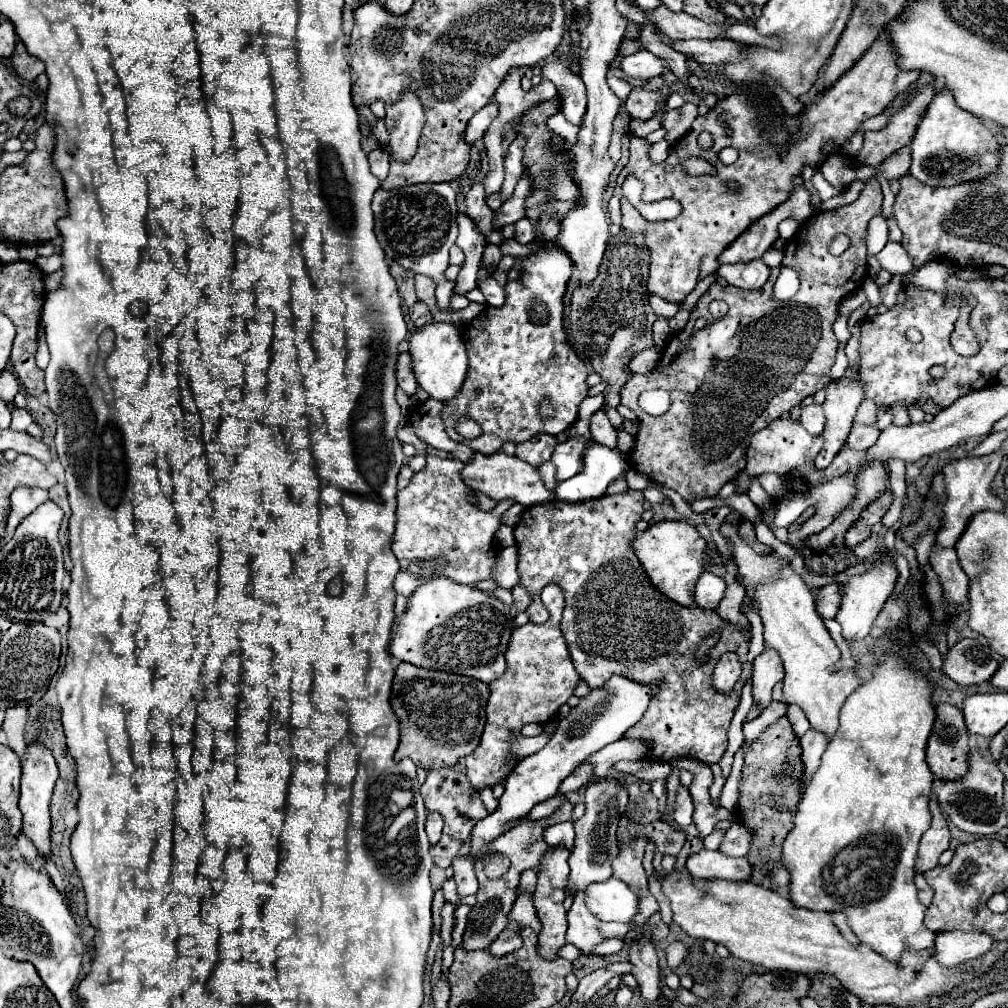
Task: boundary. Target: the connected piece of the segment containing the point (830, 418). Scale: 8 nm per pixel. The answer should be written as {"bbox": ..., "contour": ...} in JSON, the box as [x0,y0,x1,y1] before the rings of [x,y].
{"bbox":[815,378,863,470],"contour":[[[841,378],[837,382],[831,382],[825,386],[827,400],[823,404],[825,412],[825,430],[823,430],[823,448],[815,456],[815,466],[819,470],[827,468],[837,452],[841,450],[843,442],[847,440],[851,426],[853,426],[853,416],[863,400],[863,388],[857,378],[847,380]]]}

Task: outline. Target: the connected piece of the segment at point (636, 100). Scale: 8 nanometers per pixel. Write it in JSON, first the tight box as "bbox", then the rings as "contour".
{"bbox":[625,88,659,120],"contour":[[[633,88],[627,102],[625,102],[625,108],[633,118],[649,120],[655,114],[655,110],[659,108],[659,92]]]}

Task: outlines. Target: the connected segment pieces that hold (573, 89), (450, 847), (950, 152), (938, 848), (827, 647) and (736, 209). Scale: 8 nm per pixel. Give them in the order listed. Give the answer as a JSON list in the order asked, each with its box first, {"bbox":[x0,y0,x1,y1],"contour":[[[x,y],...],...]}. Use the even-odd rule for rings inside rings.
[{"bbox":[543,62,585,126],"contour":[[[547,62],[543,66],[543,78],[549,78],[559,94],[561,94],[561,112],[563,116],[575,124],[581,126],[583,112],[585,112],[585,84],[579,80],[577,74],[573,74],[569,68],[565,68],[559,62]]]},{"bbox":[421,768,487,868],"contour":[[[441,768],[427,772],[427,780],[421,786],[421,796],[425,800],[425,806],[429,812],[439,812],[443,816],[443,834],[441,840],[433,846],[433,862],[439,868],[449,868],[453,864],[453,858],[457,856],[469,856],[471,852],[471,832],[479,820],[487,816],[487,810],[479,798],[479,792],[471,786],[465,774],[453,770],[453,768]]]},{"bbox":[909,88,1001,186],"contour":[[[943,88],[927,106],[917,134],[911,140],[911,168],[909,174],[929,186],[955,186],[963,182],[983,180],[997,172],[1001,160],[1001,144],[981,118],[957,106],[953,92]]]},{"bbox":[917,796,949,872],"contour":[[[931,796],[931,828],[921,836],[919,854],[917,854],[917,872],[927,872],[937,866],[939,856],[949,848],[949,826],[945,816],[939,810],[937,796]]]},{"bbox":[721,524,861,736],"contour":[[[723,524],[721,534],[735,544],[735,564],[739,566],[737,580],[745,586],[747,598],[751,598],[757,614],[765,626],[765,646],[775,648],[785,666],[783,702],[797,704],[807,714],[811,728],[821,728],[825,736],[833,736],[839,726],[839,710],[847,696],[861,684],[855,670],[839,670],[835,674],[829,668],[839,662],[841,652],[829,636],[821,616],[815,610],[815,594],[793,572],[791,566],[781,566],[781,558],[775,554],[759,556],[737,534],[737,524]]]},{"bbox":[615,32,919,302],"contour":[[[883,32],[873,42],[869,52],[865,52],[863,58],[849,72],[845,72],[833,88],[821,92],[801,116],[795,116],[791,120],[791,130],[781,120],[767,120],[761,124],[757,120],[757,106],[747,102],[749,98],[741,92],[719,100],[705,118],[697,116],[697,120],[693,122],[693,130],[671,146],[669,158],[659,166],[649,162],[649,144],[633,136],[631,158],[617,178],[615,196],[621,198],[623,228],[629,232],[645,232],[647,236],[647,246],[651,248],[651,272],[647,282],[649,292],[667,298],[669,302],[683,302],[683,298],[695,288],[701,278],[719,270],[719,254],[741,232],[745,232],[755,220],[771,212],[771,208],[787,200],[793,190],[793,178],[803,172],[803,166],[819,164],[821,148],[825,142],[835,140],[837,146],[843,146],[847,138],[859,130],[865,118],[881,114],[897,94],[905,92],[919,78],[919,74],[919,70],[901,70],[897,66],[895,46],[891,44],[889,32]],[[727,128],[733,130],[731,136],[725,136]],[[703,130],[713,134],[715,144],[711,150],[701,150],[697,144],[697,136]],[[725,146],[733,146],[739,152],[737,162],[731,166],[721,164],[717,158],[719,150]],[[689,156],[705,158],[717,168],[717,174],[699,178],[687,176],[681,170],[681,162]],[[665,166],[673,166],[673,170],[667,172]],[[627,176],[637,176],[645,184],[643,202],[675,198],[683,204],[683,212],[673,220],[647,222],[631,202],[623,200],[621,184]],[[727,182],[737,182],[739,190],[729,192]]]}]

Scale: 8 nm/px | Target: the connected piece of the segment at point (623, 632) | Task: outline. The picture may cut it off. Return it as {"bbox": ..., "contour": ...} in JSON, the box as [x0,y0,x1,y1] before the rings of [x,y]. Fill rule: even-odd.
{"bbox":[515,492,753,764],"contour":[[[639,492],[601,496],[597,500],[585,500],[575,504],[553,500],[527,508],[519,524],[515,526],[515,540],[519,550],[519,584],[531,596],[527,616],[531,624],[541,622],[539,616],[547,610],[539,594],[547,584],[557,584],[565,594],[565,610],[561,620],[563,638],[567,642],[569,654],[573,654],[573,666],[577,674],[591,688],[601,688],[611,674],[627,676],[631,680],[639,680],[641,684],[661,682],[659,692],[655,694],[655,698],[651,698],[647,714],[643,714],[643,718],[625,736],[649,740],[651,758],[659,758],[665,762],[673,758],[697,758],[703,764],[715,764],[721,760],[727,748],[727,730],[733,718],[733,710],[739,704],[741,688],[753,672],[751,662],[747,662],[751,632],[741,632],[735,624],[719,618],[715,610],[703,610],[699,606],[679,606],[677,602],[663,596],[655,586],[651,586],[631,548],[631,540],[637,534],[635,522],[641,520],[641,514],[643,496]],[[711,630],[721,634],[719,644],[711,650],[711,660],[695,668],[695,648],[699,646],[699,640],[703,640],[703,636],[707,636],[707,632]],[[727,652],[735,652],[743,664],[743,674],[731,694],[715,692],[711,684],[715,664]]]}

